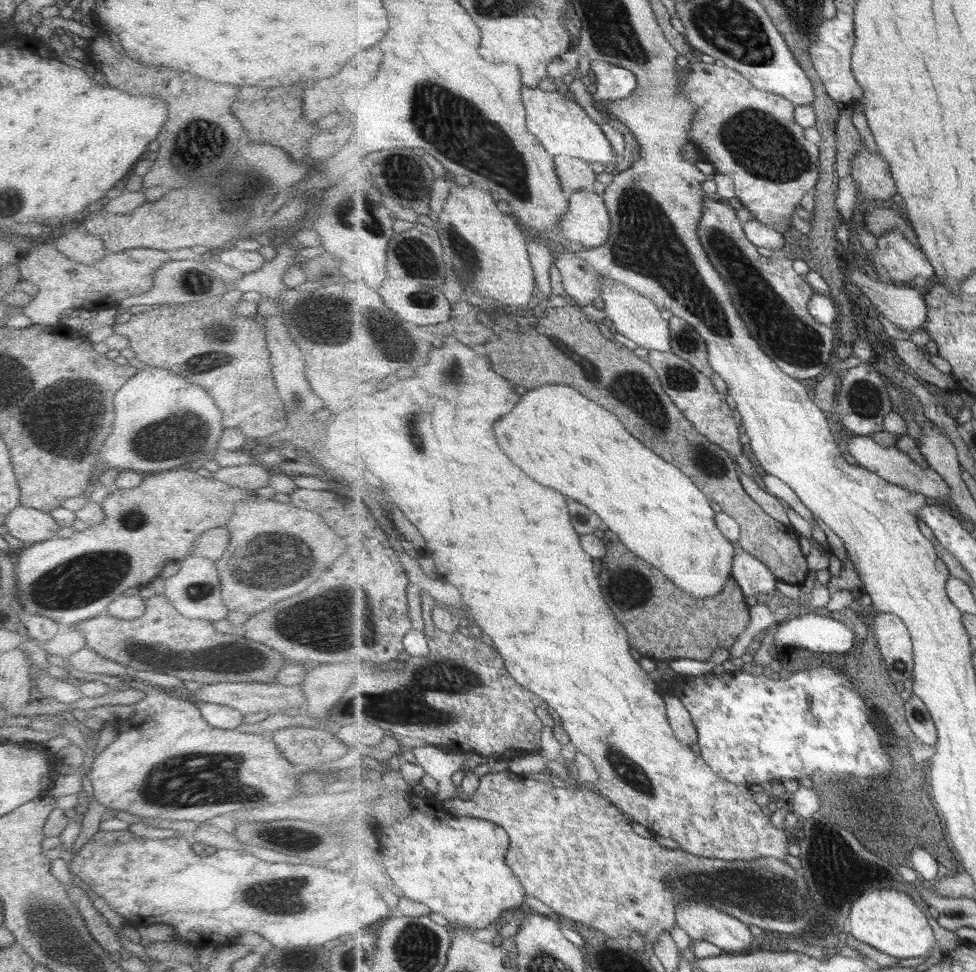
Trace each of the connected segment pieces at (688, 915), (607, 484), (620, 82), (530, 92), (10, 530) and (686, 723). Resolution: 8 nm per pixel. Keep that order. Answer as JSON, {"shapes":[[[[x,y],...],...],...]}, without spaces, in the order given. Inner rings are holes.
{"shapes":[[[[685,900],[683,904],[677,904],[677,921],[679,927],[685,931],[692,942],[707,941],[715,944],[721,951],[727,954],[744,954],[750,952],[751,944],[755,939],[749,926],[743,921],[733,918],[729,914],[721,913],[703,900]]],[[[547,382],[549,386],[531,390],[523,396],[517,410],[503,416],[495,424],[501,448],[529,472],[539,484],[555,488],[587,506],[601,516],[605,528],[619,536],[624,545],[659,568],[679,588],[697,598],[709,598],[723,592],[726,583],[733,579],[733,564],[738,545],[721,532],[716,513],[702,490],[676,465],[657,456],[651,448],[643,446],[631,436],[615,414],[601,408],[597,402],[585,398],[572,386]]],[[[592,61],[590,69],[596,77],[601,102],[631,99],[638,90],[637,75],[610,62]]],[[[524,86],[522,89],[523,102],[528,112],[528,129],[544,144],[548,153],[554,157],[580,158],[587,162],[598,162],[606,166],[617,166],[623,162],[623,157],[617,157],[609,138],[603,134],[601,127],[591,116],[581,108],[576,100],[569,100],[559,92],[543,92],[539,88]]],[[[18,505],[5,517],[7,534],[28,544],[53,539],[60,528],[48,513]]],[[[664,693],[664,699],[669,723],[672,725],[676,735],[680,737],[680,740],[683,741],[685,745],[699,742],[696,724],[693,721],[691,712],[689,712],[689,709],[681,702],[681,699],[675,695],[671,695],[671,693]]]]}

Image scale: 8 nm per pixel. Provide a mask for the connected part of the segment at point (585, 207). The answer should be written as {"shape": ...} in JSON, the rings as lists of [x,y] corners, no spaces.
{"shape":[[[591,188],[568,196],[569,212],[559,224],[563,238],[594,250],[609,241],[612,217],[603,195]]]}

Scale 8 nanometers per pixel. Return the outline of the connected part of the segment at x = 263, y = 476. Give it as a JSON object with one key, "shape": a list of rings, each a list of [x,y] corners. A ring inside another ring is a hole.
{"shape":[[[245,464],[241,466],[221,467],[212,473],[212,479],[239,487],[243,490],[255,491],[262,486],[268,486],[271,474],[274,471],[265,469],[257,464]]]}

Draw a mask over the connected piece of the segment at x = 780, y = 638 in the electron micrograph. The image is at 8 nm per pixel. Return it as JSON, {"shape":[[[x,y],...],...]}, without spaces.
{"shape":[[[815,613],[805,615],[792,615],[788,620],[781,622],[773,628],[773,645],[779,647],[793,646],[805,648],[812,652],[849,652],[855,646],[855,632],[849,623],[842,619],[834,620],[830,616]]]}

